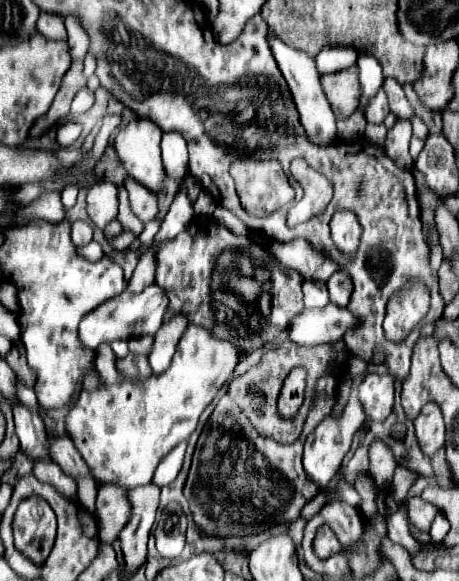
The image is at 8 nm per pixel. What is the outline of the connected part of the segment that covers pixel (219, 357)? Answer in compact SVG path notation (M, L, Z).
M188 326L182 340L178 342L172 366L166 372L152 374L146 380L128 380L118 372L116 356L110 344L102 344L102 348L98 348L98 356L94 362L100 386L96 390L82 390L78 402L66 414L66 434L72 438L76 450L88 464L90 474L94 476L98 486L116 484L120 488L136 488L148 484L160 460L182 440L188 440L190 434L196 430L200 414L214 400L222 384L230 378L234 366L240 360L240 354L240 346L216 340L208 330L200 326Z

